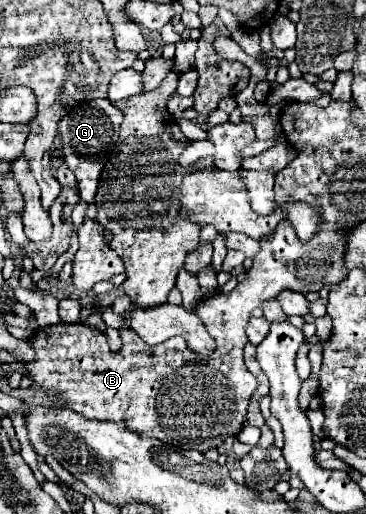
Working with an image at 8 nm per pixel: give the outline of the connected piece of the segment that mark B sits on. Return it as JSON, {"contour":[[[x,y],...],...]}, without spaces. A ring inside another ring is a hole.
{"contour":[[[290,225],[278,227],[270,239],[262,239],[262,251],[254,257],[252,269],[246,273],[246,279],[238,283],[230,293],[216,291],[212,297],[204,297],[194,313],[204,323],[206,331],[214,337],[216,349],[208,353],[208,359],[196,359],[194,363],[186,363],[186,359],[172,359],[172,353],[184,351],[184,339],[172,337],[158,345],[144,345],[144,341],[134,335],[134,331],[122,329],[122,349],[110,351],[106,343],[106,335],[94,327],[78,325],[78,323],[58,323],[50,327],[42,327],[32,337],[32,347],[36,351],[34,363],[28,363],[26,369],[36,385],[50,395],[56,395],[56,405],[68,407],[76,413],[86,415],[88,419],[106,419],[106,421],[126,421],[132,431],[140,435],[148,435],[160,439],[162,443],[194,449],[206,453],[210,449],[218,449],[228,437],[236,437],[242,429],[250,399],[258,387],[256,377],[244,365],[242,349],[248,343],[246,325],[256,307],[262,307],[266,301],[276,299],[284,289],[296,293],[320,291],[322,285],[338,283],[348,273],[342,271],[342,243],[334,239],[334,235],[322,231],[322,235],[314,237],[314,243],[298,243],[294,229]]]}

